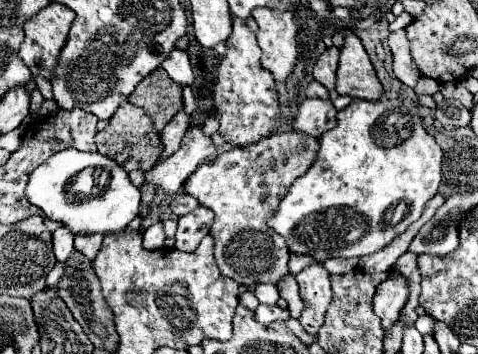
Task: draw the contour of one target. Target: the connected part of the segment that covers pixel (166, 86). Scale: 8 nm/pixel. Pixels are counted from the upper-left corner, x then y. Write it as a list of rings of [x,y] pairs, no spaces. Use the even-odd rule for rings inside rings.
[[[157,68],[151,72],[145,80],[139,82],[139,86],[133,90],[133,94],[127,98],[131,104],[143,108],[149,118],[153,118],[153,126],[157,132],[163,130],[163,126],[181,110],[183,88],[177,86],[163,68]]]

